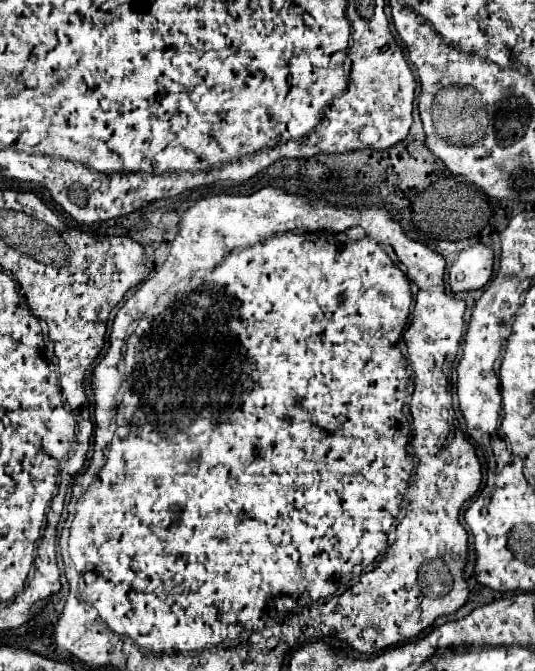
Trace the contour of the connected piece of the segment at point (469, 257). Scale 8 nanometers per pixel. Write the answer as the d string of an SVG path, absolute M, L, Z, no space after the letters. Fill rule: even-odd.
M473 243L469 249L459 253L459 259L453 263L451 275L451 291L471 291L481 289L493 275L493 249L485 243Z

